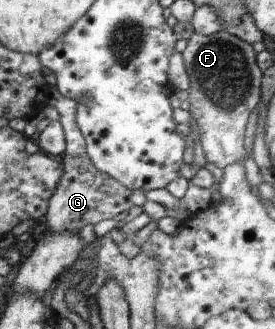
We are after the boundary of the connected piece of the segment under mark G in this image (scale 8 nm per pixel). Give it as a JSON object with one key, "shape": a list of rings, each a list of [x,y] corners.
{"shape":[[[65,154],[62,165],[61,180],[48,200],[48,211],[45,216],[51,232],[59,230],[80,232],[87,224],[95,225],[131,208],[132,203],[129,201],[131,190],[105,172],[97,171],[87,154],[81,156]]]}

